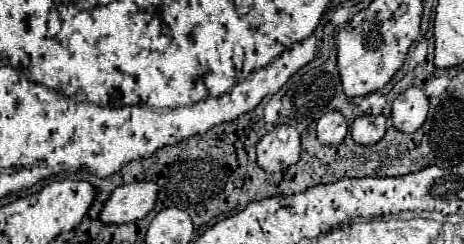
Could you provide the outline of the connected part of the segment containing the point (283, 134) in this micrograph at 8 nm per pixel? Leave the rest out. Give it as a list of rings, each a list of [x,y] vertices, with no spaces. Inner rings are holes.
[[[275,126],[257,144],[257,164],[273,174],[293,166],[299,160],[301,140],[293,126]]]

